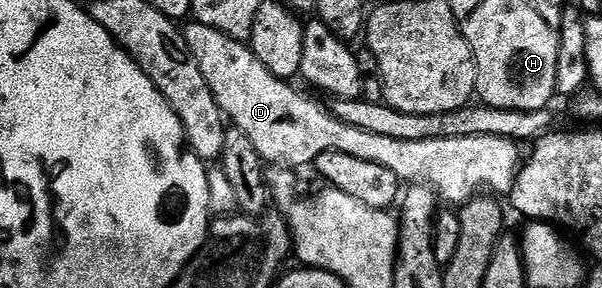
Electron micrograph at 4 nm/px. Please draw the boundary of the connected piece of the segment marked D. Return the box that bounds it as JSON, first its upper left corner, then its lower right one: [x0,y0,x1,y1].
[181,20,517,207]

